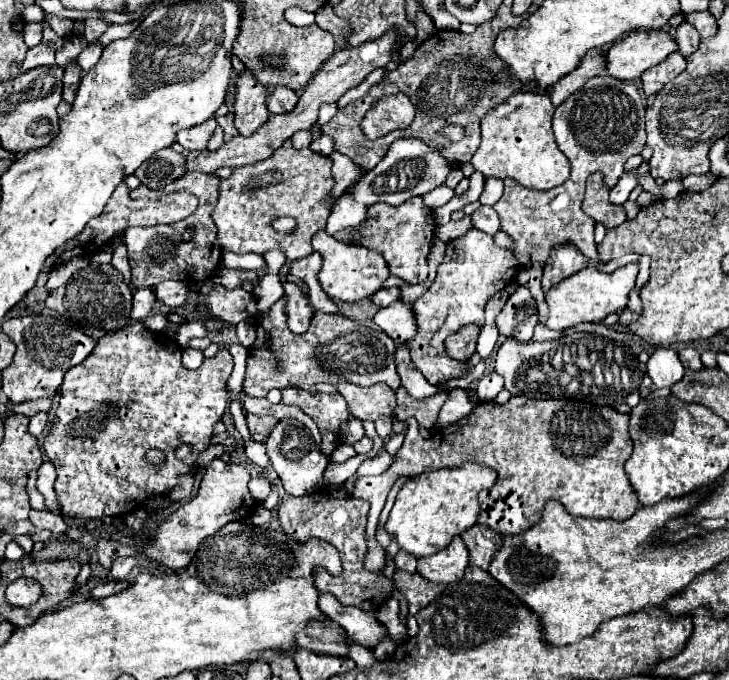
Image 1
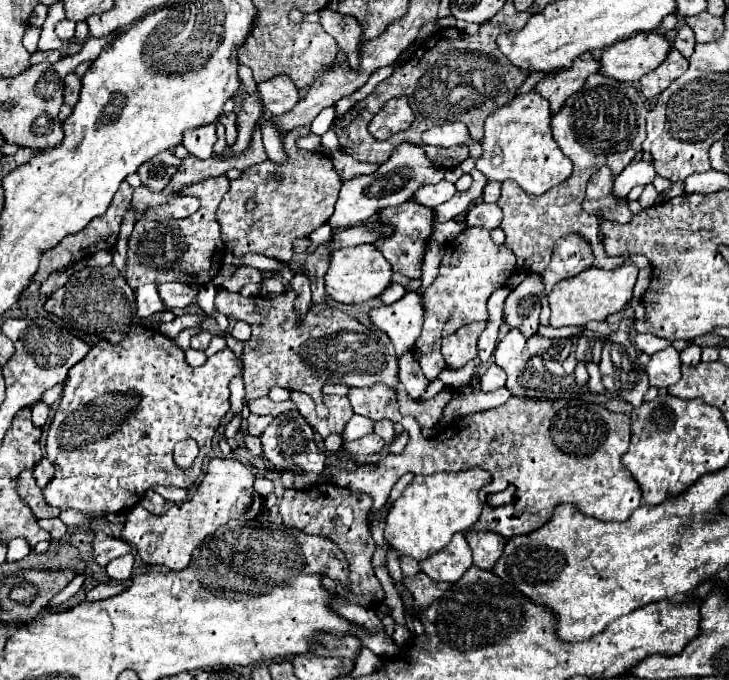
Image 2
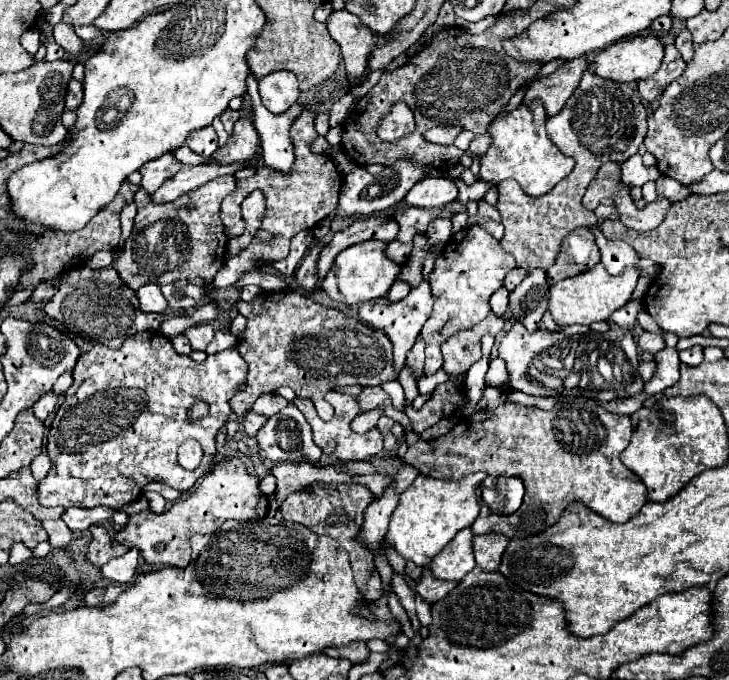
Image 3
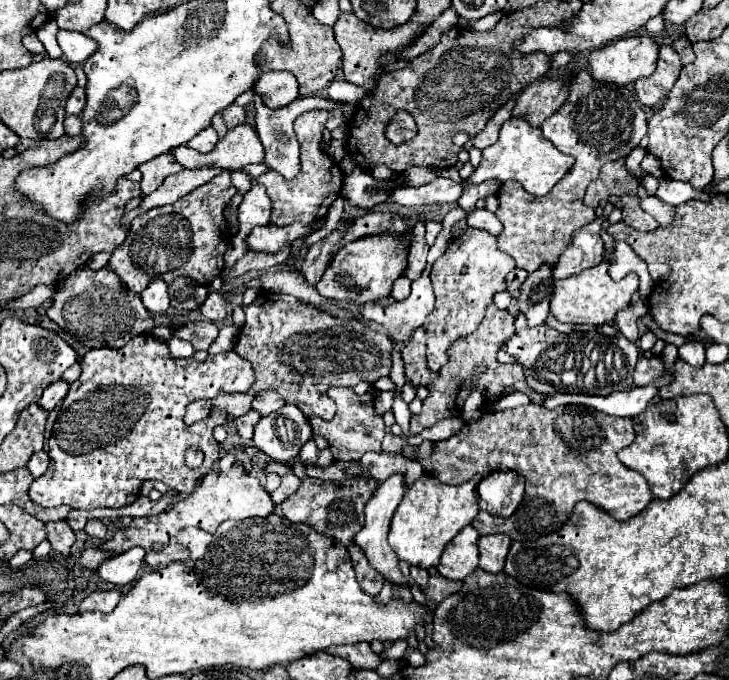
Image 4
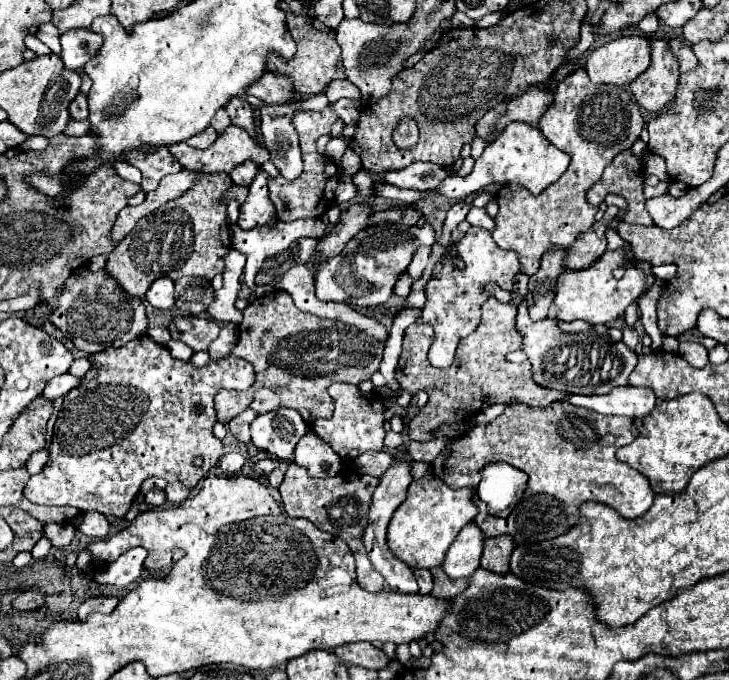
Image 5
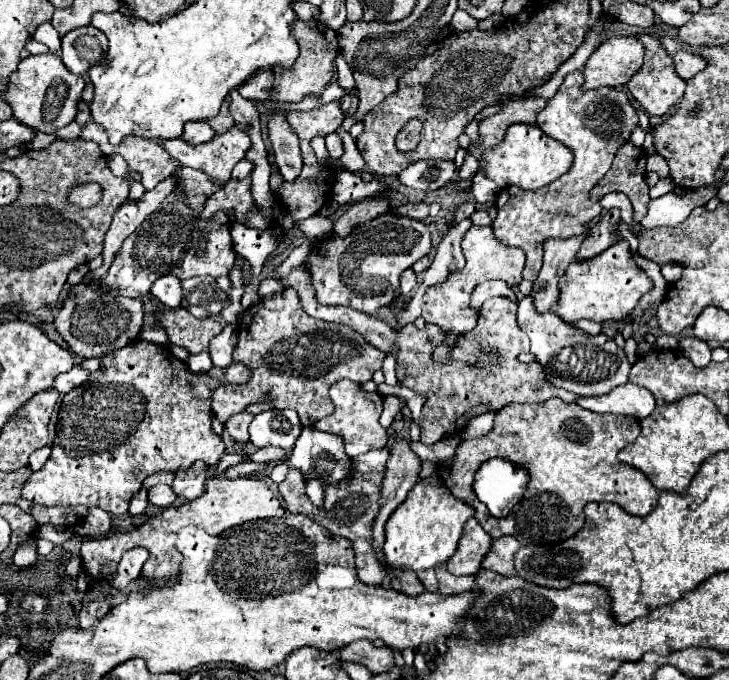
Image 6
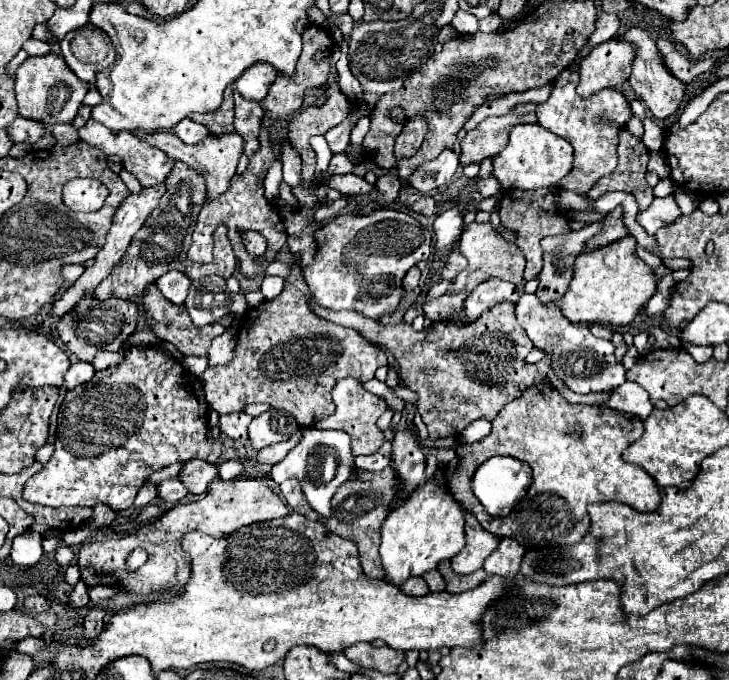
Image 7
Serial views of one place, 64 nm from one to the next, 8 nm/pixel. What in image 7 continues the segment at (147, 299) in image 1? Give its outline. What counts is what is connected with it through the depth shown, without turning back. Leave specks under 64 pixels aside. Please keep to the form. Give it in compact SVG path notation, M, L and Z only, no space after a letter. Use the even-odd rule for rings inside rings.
M172 270L172 272L164 274L164 276L160 276L160 278L156 280L156 284L158 284L160 292L162 292L172 304L180 306L180 304L184 304L186 296L188 296L188 288L190 288L190 284L192 284L192 278L186 276L184 272L180 272L180 270Z

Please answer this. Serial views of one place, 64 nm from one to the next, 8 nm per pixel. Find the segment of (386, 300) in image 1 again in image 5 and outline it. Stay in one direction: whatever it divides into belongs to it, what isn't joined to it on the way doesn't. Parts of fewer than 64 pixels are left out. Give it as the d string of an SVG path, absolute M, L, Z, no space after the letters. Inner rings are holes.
M404 272L404 274L400 274L400 280L396 282L396 288L394 288L394 292L396 292L398 296L406 298L406 296L410 294L410 290L412 290L412 284L414 284L414 280L410 278L410 274L408 274L408 272Z

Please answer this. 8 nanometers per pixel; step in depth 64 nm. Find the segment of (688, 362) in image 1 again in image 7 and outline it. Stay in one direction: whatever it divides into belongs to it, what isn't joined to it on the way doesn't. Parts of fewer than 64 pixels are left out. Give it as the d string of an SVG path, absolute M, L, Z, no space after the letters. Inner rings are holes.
M684 346L684 348L692 354L692 358L696 362L706 362L706 360L712 358L712 348L710 346L706 346L706 348L702 348L702 346Z

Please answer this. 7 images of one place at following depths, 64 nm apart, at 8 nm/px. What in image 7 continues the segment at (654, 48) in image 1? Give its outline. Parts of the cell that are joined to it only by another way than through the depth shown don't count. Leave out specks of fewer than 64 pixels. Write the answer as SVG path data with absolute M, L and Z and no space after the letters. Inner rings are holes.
M612 38L590 50L588 56L578 64L580 84L576 92L588 98L604 88L622 86L630 76L630 66L634 60L634 48L628 42Z

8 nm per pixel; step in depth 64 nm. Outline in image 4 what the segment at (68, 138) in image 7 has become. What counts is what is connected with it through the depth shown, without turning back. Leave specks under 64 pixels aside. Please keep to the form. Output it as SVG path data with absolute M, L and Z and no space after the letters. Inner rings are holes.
M66 116L66 120L64 120L64 128L65 133L68 136L80 136L80 132L82 132L82 120L80 120L80 116Z

